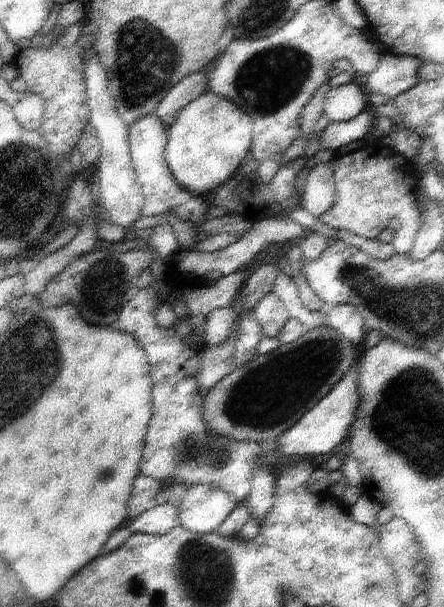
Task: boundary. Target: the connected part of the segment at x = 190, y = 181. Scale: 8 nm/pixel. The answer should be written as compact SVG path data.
M206 89L194 101L184 105L168 127L166 165L172 179L190 193L204 197L220 187L226 179L236 175L250 161L252 121L248 115L230 103L226 97Z

